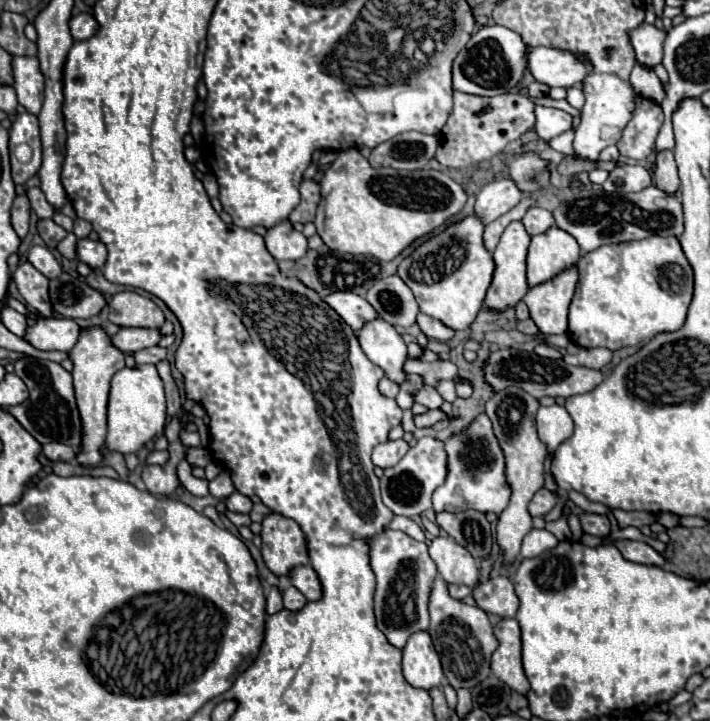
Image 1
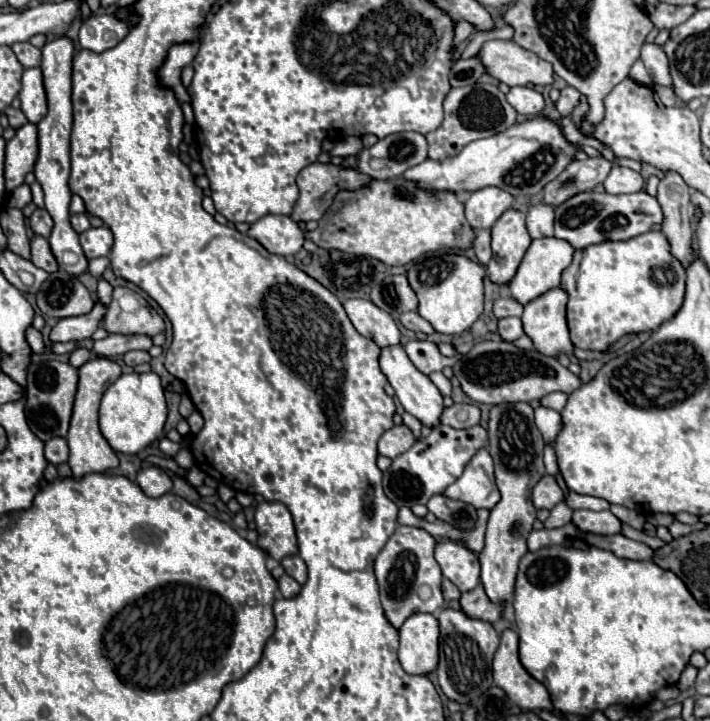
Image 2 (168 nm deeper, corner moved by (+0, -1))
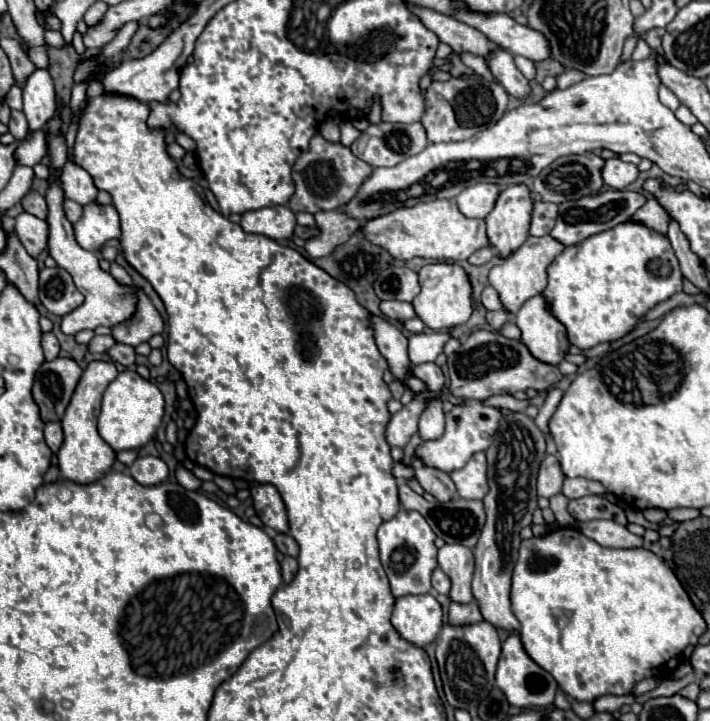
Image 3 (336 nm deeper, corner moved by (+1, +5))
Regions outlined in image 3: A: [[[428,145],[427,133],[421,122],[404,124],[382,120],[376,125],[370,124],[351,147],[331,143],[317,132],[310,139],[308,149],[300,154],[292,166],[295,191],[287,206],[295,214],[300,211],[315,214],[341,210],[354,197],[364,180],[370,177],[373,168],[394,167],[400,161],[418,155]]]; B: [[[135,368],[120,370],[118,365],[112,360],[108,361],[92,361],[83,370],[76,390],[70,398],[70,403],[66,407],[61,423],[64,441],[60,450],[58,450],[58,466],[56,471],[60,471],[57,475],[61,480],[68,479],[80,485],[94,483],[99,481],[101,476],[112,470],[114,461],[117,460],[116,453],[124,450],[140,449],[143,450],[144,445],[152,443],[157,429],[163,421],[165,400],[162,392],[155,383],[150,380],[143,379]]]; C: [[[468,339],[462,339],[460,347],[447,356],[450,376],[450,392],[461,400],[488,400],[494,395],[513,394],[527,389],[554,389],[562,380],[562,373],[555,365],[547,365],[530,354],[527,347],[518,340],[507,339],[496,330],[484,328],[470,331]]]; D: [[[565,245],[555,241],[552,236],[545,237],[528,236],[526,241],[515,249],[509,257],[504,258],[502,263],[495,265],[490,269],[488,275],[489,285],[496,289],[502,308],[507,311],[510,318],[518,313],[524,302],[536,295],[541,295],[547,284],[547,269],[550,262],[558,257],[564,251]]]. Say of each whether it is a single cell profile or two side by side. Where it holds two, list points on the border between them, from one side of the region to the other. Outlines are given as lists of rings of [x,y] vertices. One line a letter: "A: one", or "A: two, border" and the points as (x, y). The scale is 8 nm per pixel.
A: two, border (351, 147), (350, 149), (359, 158), (365, 160), (373, 167)
B: two, border (120, 370), (107, 385), (101, 396), (100, 409), (96, 420), (97, 433), (116, 452)
C: one
D: one

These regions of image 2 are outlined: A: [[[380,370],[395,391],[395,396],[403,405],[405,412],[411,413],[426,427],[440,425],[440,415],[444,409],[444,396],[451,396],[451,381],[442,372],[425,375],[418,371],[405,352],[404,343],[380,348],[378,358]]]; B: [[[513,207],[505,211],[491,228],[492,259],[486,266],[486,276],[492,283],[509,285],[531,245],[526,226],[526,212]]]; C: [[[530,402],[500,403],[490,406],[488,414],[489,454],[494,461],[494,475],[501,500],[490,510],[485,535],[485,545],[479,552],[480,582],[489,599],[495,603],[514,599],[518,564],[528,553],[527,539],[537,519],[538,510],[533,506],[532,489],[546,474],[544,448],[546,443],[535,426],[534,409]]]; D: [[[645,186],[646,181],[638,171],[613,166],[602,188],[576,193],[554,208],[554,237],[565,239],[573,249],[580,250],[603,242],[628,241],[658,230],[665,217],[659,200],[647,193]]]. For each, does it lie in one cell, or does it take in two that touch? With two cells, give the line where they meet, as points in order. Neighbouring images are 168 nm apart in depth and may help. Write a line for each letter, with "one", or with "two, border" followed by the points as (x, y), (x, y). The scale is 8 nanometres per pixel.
A: two, border (428, 375), (428, 378), (443, 396)
B: one
C: one
D: two, border (601, 188), (612, 193), (630, 193), (643, 190)

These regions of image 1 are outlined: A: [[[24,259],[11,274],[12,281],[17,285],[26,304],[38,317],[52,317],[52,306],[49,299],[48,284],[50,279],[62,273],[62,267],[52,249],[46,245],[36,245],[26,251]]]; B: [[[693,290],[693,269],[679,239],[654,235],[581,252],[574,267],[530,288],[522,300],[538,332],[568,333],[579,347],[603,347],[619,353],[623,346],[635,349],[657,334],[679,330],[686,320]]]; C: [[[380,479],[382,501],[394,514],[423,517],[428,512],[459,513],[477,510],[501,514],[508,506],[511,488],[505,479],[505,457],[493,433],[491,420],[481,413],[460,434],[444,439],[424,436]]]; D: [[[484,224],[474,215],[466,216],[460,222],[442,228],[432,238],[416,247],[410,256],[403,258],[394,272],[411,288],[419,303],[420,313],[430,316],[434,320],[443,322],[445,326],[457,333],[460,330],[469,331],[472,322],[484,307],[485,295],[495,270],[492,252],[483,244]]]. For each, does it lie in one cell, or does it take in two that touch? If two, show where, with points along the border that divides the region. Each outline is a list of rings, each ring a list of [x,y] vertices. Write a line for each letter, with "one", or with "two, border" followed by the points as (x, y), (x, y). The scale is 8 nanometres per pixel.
A: two, border (24, 259), (37, 269), (49, 279)
B: two, border (575, 266), (577, 283), (567, 308), (568, 332)
C: two, border (445, 441), (444, 450), (447, 457), (447, 472), (444, 481), (431, 494), (431, 511)
D: one

